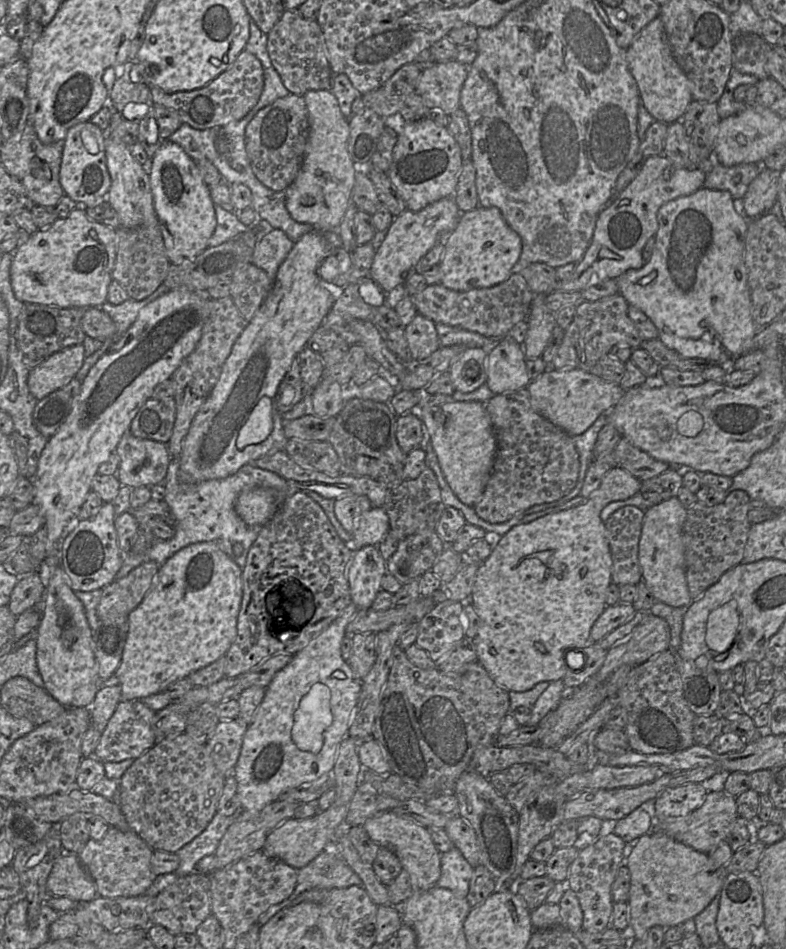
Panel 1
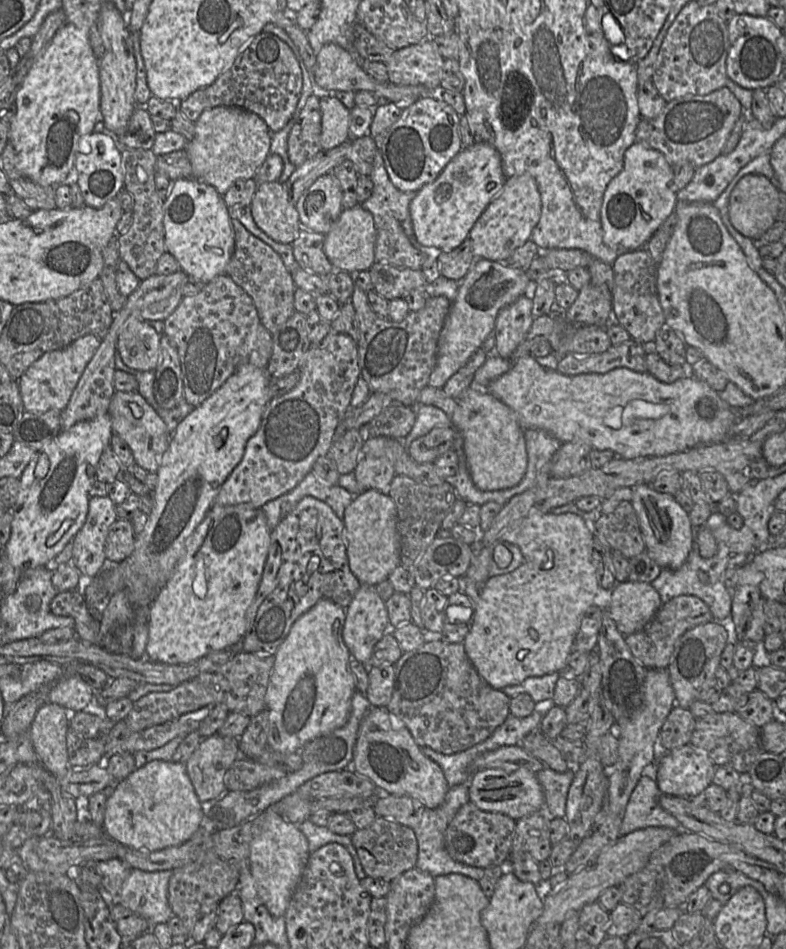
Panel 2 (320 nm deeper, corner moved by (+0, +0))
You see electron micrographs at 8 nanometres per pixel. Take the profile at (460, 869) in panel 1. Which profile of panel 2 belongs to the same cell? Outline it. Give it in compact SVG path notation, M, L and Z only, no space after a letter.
M463 783L449 787L444 802L434 809L426 808L419 826L414 829L418 842L418 858L416 868L429 873L433 877L446 874L463 874L479 881L484 875L484 868L469 866L454 860L448 853L445 845L447 827L457 811L469 801L469 785Z

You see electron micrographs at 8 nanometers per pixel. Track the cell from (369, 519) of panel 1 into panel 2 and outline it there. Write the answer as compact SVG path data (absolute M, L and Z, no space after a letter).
M374 489L354 495L354 499L347 506L343 518L344 542L346 545L349 567L362 584L376 586L388 579L391 572L401 564L401 542L398 530L397 508L393 499Z

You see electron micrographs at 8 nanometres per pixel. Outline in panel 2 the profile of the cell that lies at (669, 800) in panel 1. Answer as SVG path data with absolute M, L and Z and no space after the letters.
M688 743L665 752L653 768L663 795L695 798L713 783L716 766L704 750Z

